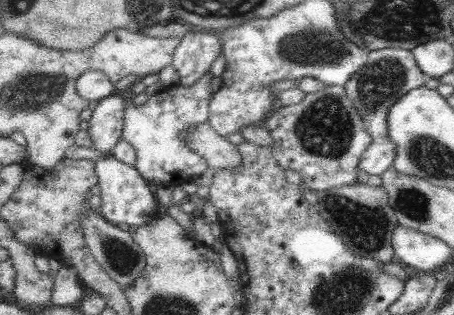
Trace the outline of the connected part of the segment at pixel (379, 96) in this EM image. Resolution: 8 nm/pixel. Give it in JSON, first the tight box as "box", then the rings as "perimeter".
{"box":[344,48,429,140],"perimeter":[[[381,48],[369,51],[367,64],[363,66],[344,85],[347,98],[353,104],[353,110],[361,116],[372,140],[388,134],[387,116],[396,99],[403,97],[414,88],[423,87],[429,78],[419,71],[415,58],[410,51],[401,48]]]}

